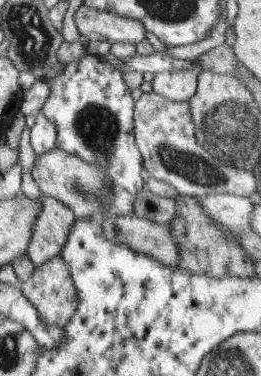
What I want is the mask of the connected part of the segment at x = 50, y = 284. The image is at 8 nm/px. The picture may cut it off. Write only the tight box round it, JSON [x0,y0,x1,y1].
[18,254,78,326]

